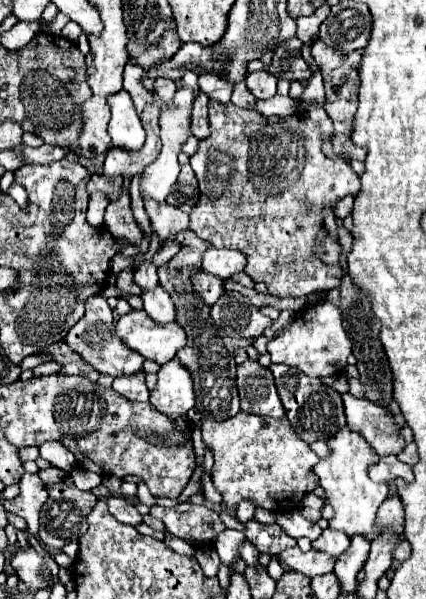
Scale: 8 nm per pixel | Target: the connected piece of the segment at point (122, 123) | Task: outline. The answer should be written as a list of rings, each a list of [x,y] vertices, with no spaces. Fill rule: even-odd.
[[[120,90],[118,94],[108,98],[108,104],[112,108],[112,118],[108,124],[108,134],[112,140],[110,146],[122,148],[128,152],[138,152],[144,144],[146,134],[134,110],[130,94],[126,90]]]

